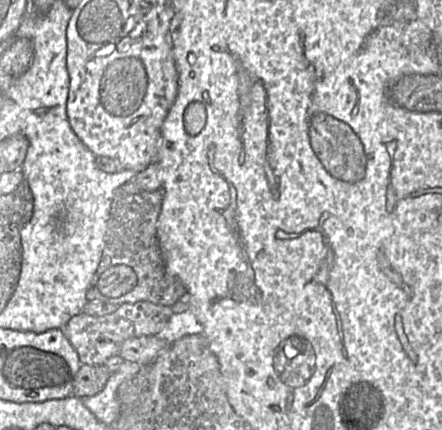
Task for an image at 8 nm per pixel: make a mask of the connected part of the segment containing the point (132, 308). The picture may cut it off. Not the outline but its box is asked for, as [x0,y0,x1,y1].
[61,301,172,365]

